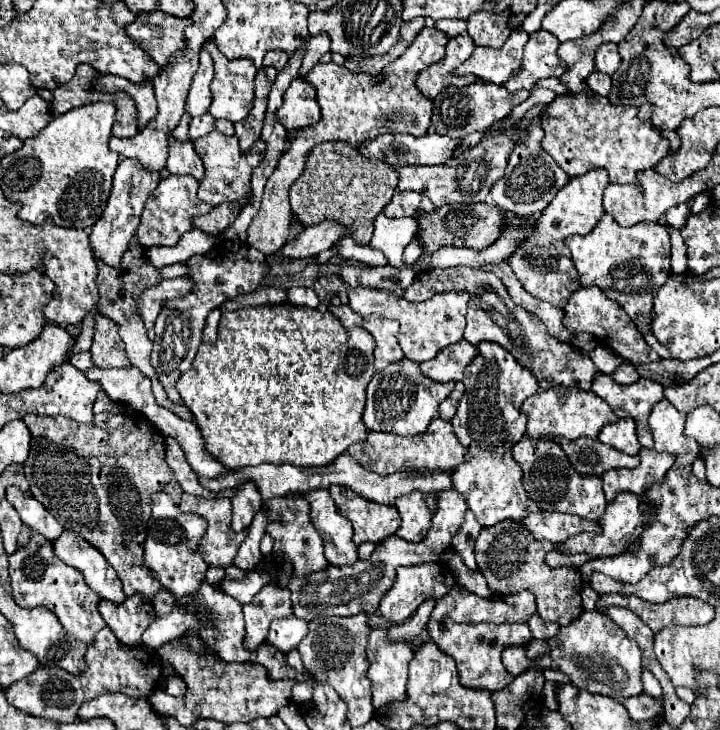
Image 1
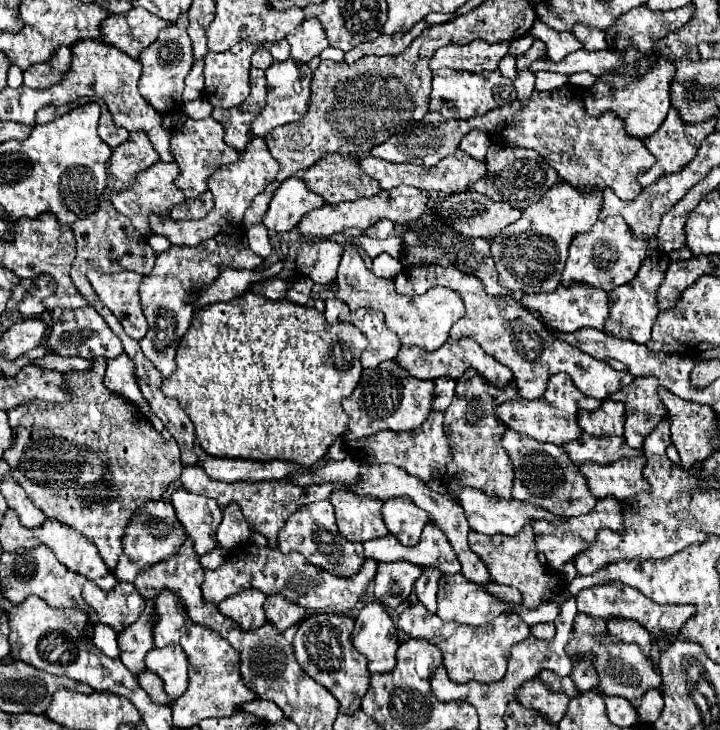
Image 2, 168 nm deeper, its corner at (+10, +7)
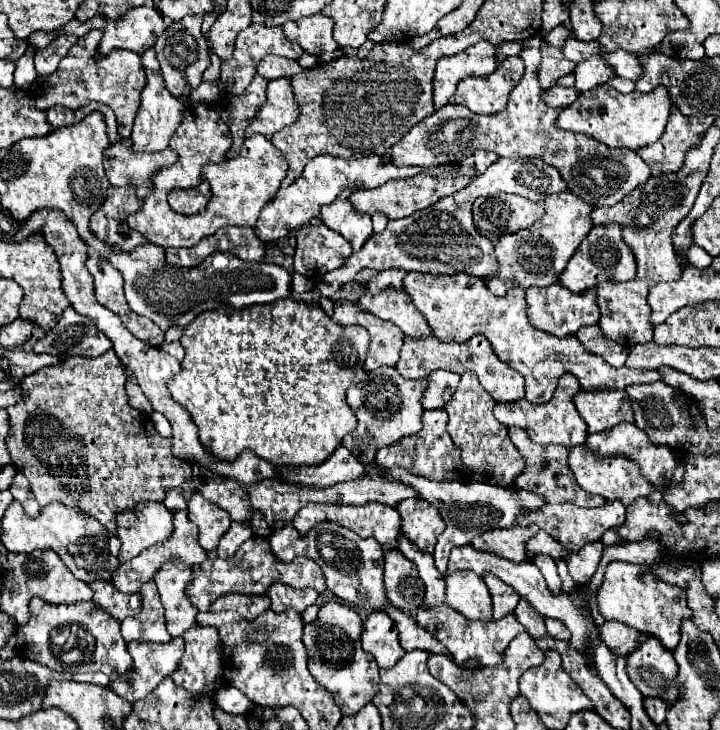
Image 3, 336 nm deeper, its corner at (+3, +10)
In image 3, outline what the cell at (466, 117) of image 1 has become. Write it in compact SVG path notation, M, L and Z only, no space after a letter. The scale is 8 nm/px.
M509 56L501 66L485 76L469 76L457 84L457 92L451 102L465 104L475 114L497 114L507 108L509 92L521 80L525 64L519 56Z

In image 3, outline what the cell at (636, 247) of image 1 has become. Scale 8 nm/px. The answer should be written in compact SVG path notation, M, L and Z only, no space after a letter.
M601 224L593 226L593 230L587 234L587 238L581 242L573 258L569 260L567 268L561 272L559 280L561 286L569 288L571 292L585 292L601 282L627 282L633 280L637 272L637 262L633 256L633 250L629 244L625 244L619 224Z

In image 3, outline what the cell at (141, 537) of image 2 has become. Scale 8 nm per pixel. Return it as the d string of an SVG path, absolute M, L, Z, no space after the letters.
M141 502L133 512L117 516L117 526L123 544L119 562L125 564L173 534L173 512L163 502Z

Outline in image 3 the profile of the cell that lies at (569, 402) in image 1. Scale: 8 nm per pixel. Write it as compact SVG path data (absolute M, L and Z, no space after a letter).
M563 374L559 378L559 384L557 384L557 390L555 390L553 398L549 402L531 404L529 400L523 398L523 400L517 400L517 402L497 404L493 408L493 414L505 426L523 428L529 434L529 438L537 444L561 444L561 446L573 448L573 446L583 444L585 438L587 438L587 424L581 420L581 416L579 416L579 412L575 410L575 404L573 404L573 396L579 390L581 390L579 380L573 374Z

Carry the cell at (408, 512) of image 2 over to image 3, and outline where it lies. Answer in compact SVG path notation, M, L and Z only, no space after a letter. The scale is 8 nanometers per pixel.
M409 498L397 504L401 514L401 532L421 548L421 552L433 552L437 536L445 530L443 516L437 508L419 498Z

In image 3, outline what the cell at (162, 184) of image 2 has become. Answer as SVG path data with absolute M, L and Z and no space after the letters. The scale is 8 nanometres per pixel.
M123 138L111 144L103 152L103 164L111 186L131 186L137 198L145 198L151 188L151 176L173 164L179 156L173 150L153 152L153 154L135 154L131 150L131 140Z

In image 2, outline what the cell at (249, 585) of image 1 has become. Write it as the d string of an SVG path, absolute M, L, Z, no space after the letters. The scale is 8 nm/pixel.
M244 543L226 553L222 567L218 567L214 571L206 569L204 583L202 583L202 597L210 603L220 603L230 595L236 595L242 589L252 587L266 595L280 591L280 593L284 593L286 599L296 601L308 613L348 613L360 601L360 597L368 589L374 575L376 575L376 561L372 561L372 559L368 559L362 565L362 571L358 575L344 579L344 577L334 577L324 569L312 567L296 551L282 555L278 549Z

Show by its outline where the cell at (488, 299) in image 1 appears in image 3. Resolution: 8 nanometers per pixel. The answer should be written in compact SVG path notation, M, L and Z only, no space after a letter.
M409 272L403 280L405 292L413 298L413 304L419 312L429 320L433 326L433 334L445 342L465 342L475 334L483 334L501 362L509 364L525 378L527 400L533 404L549 402L557 380L571 372L577 376L583 390L597 392L597 390L625 390L627 386L635 384L649 384L657 382L661 376L655 370L631 370L627 366L613 368L599 356L587 352L583 344L575 336L557 338L547 332L539 332L531 326L527 316L525 304L525 290L511 288L505 296L495 296L489 292L487 284L481 278L469 274L455 274L455 276L433 276L421 272Z

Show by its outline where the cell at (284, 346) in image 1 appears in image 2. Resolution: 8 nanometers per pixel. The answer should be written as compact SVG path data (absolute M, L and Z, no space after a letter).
M248 293L244 297L232 299L228 303L214 303L210 307L204 307L194 313L194 319L190 323L190 329L182 337L178 351L176 351L176 371L164 379L162 391L168 397L178 399L180 407L188 413L196 427L196 439L200 447L214 457L242 457L242 459L254 459L254 461L294 461L302 467L310 467L318 463L326 453L328 447L344 433L348 425L348 415L342 409L342 399L354 391L358 385L358 379L362 375L362 365L360 365L360 355L368 347L368 339L352 325L352 323L334 323L330 325L322 313L318 313L314 307L304 307L296 305L290 301L270 301L262 295Z

